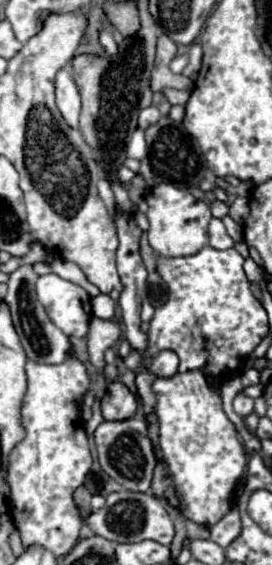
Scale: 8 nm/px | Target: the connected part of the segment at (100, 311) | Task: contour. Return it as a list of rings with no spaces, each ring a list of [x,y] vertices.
[[[100,293],[100,295],[92,297],[92,315],[94,317],[112,319],[114,317],[114,309],[116,309],[116,301],[110,299],[110,295]]]

